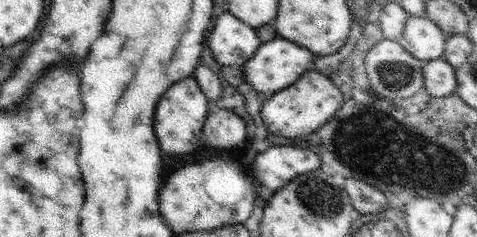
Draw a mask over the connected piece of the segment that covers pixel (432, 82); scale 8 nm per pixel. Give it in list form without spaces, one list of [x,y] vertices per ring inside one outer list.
[[[443,56],[431,61],[423,67],[424,87],[430,96],[441,98],[456,91],[456,68]]]

